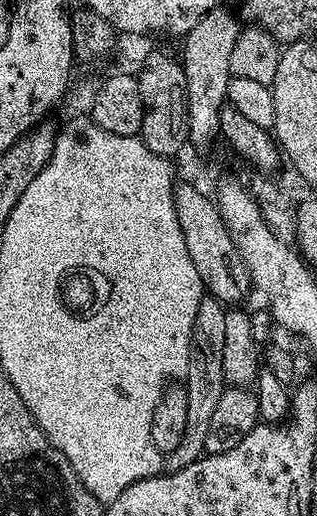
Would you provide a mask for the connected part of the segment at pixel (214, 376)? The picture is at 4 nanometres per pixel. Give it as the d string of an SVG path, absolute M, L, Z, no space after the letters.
M209 294L203 295L199 311L193 324L192 340L189 346L189 364L184 375L186 392L185 430L180 444L167 451L163 457L163 469L172 474L186 468L203 457L206 451L205 437L208 436L209 422L212 420L217 402L226 389L223 380L223 350L225 339L225 305Z

